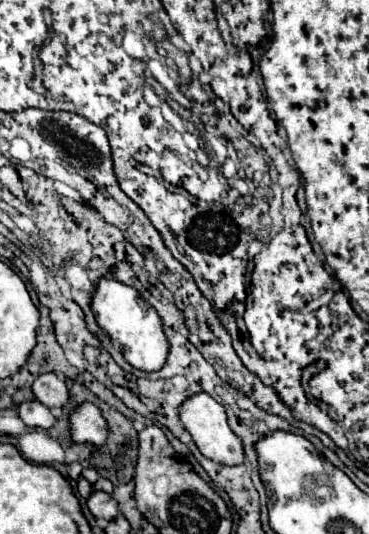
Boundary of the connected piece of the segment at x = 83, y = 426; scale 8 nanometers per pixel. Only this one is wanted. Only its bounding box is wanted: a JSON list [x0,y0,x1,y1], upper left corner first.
[70,402,108,446]

